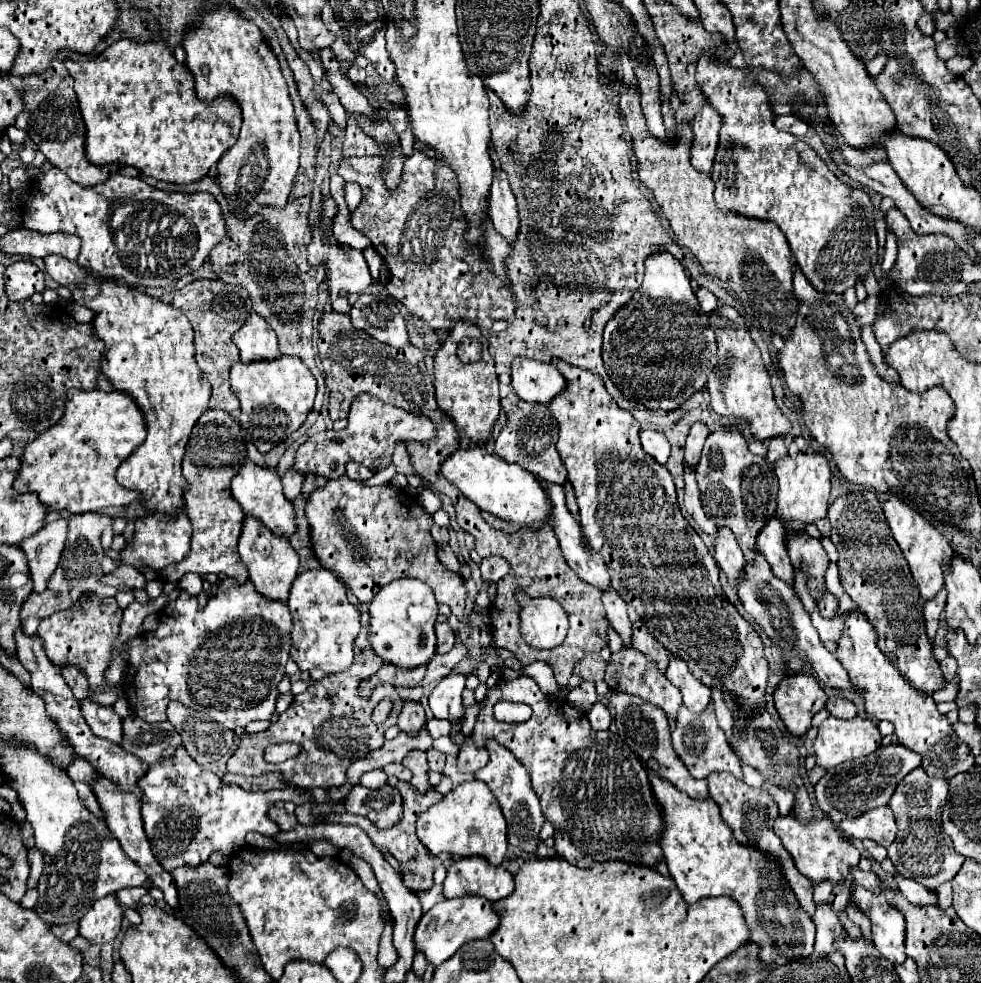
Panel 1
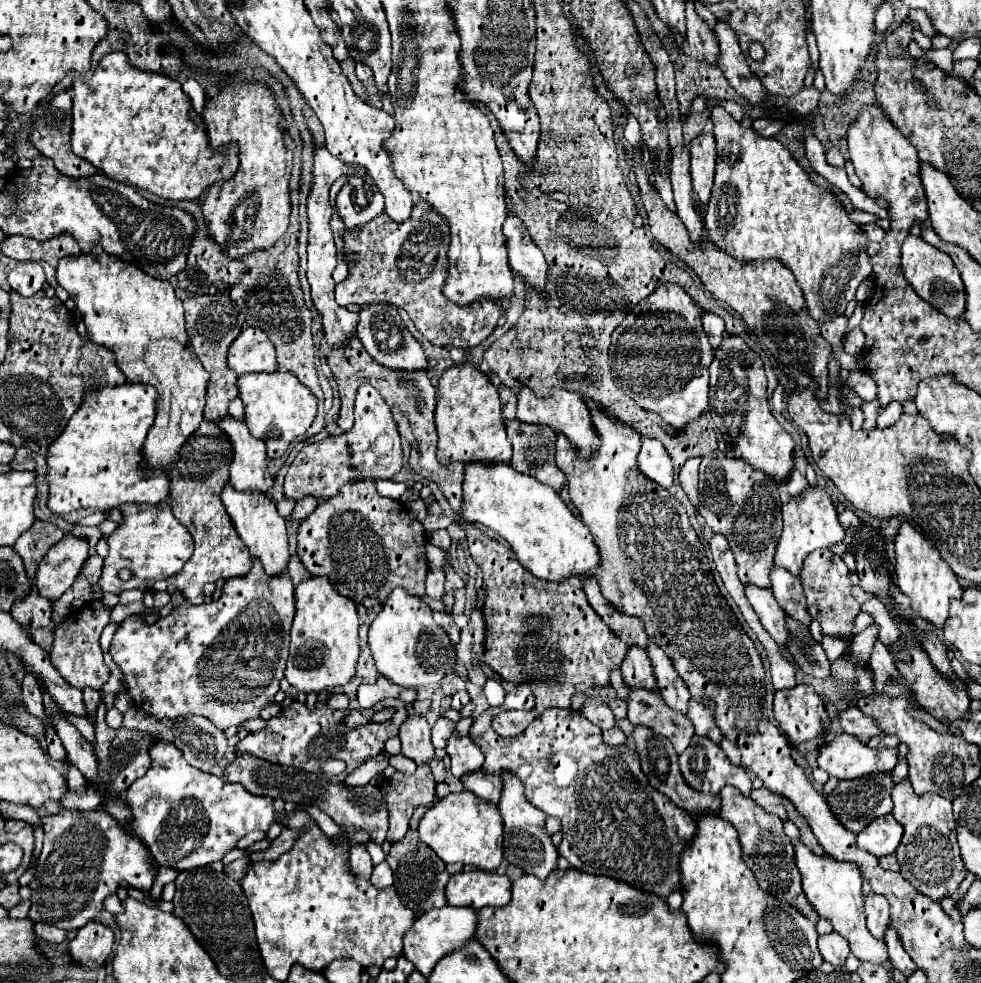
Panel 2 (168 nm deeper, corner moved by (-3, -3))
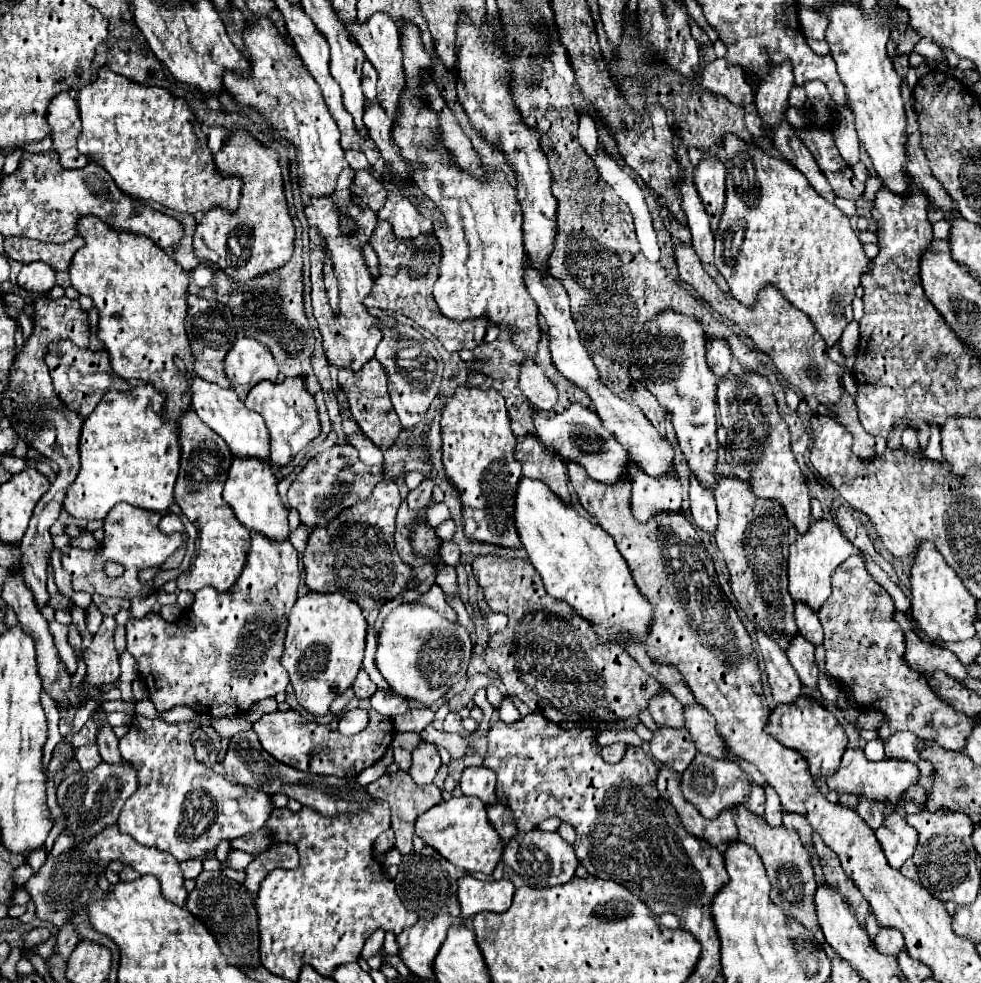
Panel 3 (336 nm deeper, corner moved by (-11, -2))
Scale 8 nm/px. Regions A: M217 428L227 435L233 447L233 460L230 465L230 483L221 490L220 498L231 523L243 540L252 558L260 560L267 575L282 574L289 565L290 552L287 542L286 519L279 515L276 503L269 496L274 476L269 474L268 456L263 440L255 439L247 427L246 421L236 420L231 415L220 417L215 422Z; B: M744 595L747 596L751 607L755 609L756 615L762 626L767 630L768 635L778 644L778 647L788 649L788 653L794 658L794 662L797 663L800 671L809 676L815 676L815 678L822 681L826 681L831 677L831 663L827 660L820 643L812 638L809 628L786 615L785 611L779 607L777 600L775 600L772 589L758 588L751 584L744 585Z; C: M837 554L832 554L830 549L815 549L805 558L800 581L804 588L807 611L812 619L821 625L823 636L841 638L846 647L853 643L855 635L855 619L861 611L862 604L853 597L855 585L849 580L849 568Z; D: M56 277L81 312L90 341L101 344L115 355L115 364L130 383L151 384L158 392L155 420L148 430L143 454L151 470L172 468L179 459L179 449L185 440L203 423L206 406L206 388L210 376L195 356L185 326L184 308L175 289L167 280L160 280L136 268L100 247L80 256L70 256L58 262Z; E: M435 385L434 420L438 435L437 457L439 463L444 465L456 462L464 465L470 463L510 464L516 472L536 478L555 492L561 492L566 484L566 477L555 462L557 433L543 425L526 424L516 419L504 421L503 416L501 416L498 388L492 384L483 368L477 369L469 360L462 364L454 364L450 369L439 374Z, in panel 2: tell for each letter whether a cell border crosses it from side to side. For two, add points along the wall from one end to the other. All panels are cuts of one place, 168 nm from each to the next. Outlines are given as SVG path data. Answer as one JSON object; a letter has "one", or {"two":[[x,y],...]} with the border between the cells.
{"A":{"two":[[230,482],[240,490],[257,490],[268,495]]},"B":{"two":[[786,615],[785,623],[790,632],[788,648]]},"C":"one","D":"one","E":{"two":[[506,421],[504,426],[511,445],[510,463]]}}

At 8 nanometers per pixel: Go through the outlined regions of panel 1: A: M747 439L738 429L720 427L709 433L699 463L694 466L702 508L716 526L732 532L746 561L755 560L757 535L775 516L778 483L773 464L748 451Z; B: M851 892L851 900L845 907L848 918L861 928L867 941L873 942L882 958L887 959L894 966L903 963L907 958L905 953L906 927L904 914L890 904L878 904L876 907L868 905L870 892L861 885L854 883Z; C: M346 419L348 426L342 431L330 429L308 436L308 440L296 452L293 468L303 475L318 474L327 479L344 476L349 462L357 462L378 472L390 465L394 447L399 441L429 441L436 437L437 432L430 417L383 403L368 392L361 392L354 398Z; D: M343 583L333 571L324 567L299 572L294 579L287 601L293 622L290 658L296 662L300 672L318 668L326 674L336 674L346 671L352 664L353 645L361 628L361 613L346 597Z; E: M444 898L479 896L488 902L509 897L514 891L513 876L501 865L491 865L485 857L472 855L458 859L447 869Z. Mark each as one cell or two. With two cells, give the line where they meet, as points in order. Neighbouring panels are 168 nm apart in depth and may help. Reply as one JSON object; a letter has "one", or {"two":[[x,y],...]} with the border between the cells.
{"A":"one","B":{"two":[[850,902],[853,902],[871,922],[872,940]]},"C":"one","D":"one","E":"one"}

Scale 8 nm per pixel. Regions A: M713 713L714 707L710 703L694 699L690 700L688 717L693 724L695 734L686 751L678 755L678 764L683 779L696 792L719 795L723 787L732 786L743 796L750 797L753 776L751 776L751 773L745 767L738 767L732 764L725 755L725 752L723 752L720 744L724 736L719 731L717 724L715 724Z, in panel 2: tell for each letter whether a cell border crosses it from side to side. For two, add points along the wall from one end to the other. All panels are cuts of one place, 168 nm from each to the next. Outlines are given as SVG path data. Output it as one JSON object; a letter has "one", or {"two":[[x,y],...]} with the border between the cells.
{"A":{"two":[[695,734],[706,736],[719,745]]}}

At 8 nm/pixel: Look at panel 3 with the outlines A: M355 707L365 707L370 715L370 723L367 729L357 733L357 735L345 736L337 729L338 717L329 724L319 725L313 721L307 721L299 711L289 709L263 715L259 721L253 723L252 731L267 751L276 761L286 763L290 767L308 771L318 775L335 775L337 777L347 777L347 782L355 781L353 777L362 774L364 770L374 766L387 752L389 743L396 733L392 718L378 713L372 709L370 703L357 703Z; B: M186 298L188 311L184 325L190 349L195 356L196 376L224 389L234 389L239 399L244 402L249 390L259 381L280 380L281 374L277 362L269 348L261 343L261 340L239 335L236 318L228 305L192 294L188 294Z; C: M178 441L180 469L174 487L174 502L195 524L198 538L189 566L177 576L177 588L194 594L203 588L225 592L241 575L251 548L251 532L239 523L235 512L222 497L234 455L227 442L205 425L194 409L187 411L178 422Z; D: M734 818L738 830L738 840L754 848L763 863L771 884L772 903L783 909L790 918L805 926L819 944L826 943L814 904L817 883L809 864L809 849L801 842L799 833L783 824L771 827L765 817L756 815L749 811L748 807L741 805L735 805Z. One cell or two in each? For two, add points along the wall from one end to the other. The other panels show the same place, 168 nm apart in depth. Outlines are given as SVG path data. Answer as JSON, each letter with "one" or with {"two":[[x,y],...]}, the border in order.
{"A":"one","B":{"two":[[239,335],[224,356],[223,362],[223,370],[234,388]]},"C":"one","D":"one"}

